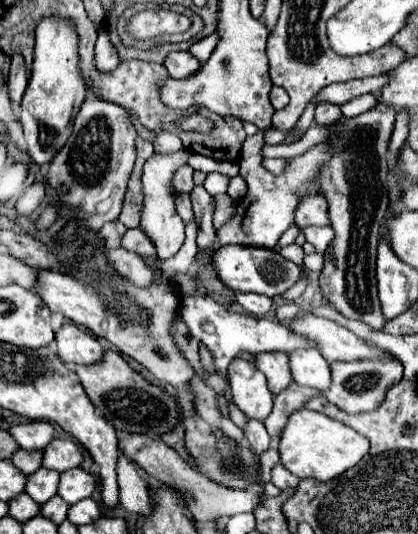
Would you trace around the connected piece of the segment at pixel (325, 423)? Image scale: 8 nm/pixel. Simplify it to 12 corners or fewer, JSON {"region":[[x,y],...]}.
{"region":[[300,409],[280,435],[280,461],[330,481],[366,453],[348,425]]}

